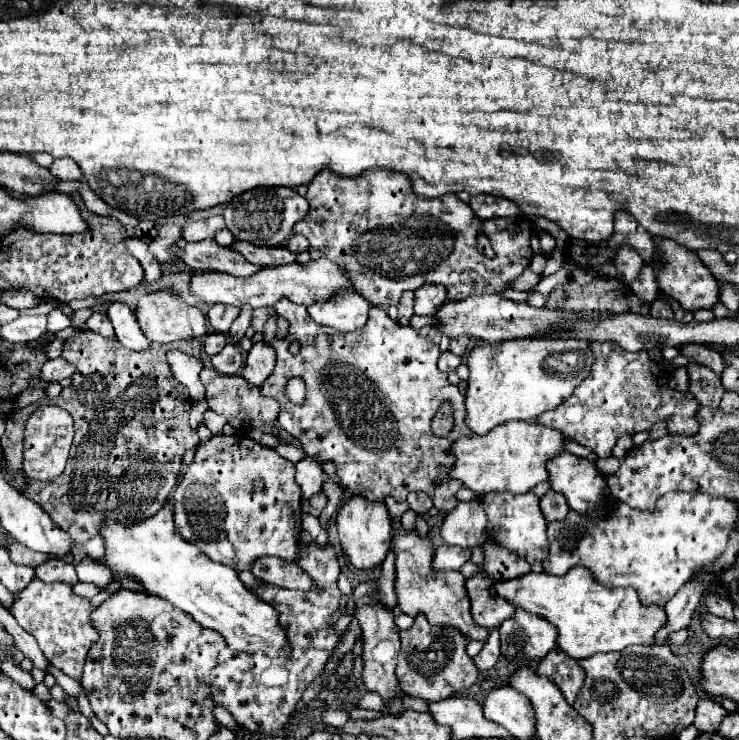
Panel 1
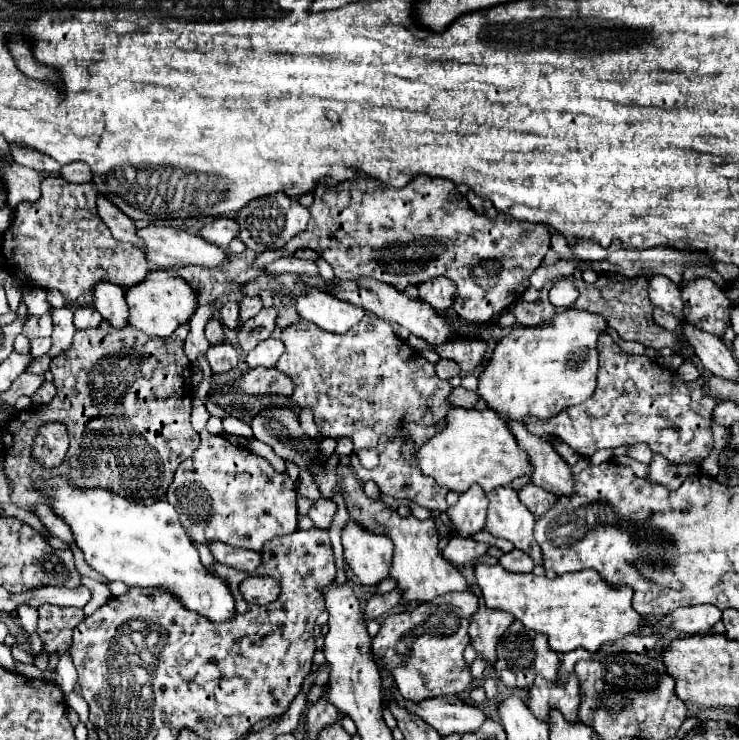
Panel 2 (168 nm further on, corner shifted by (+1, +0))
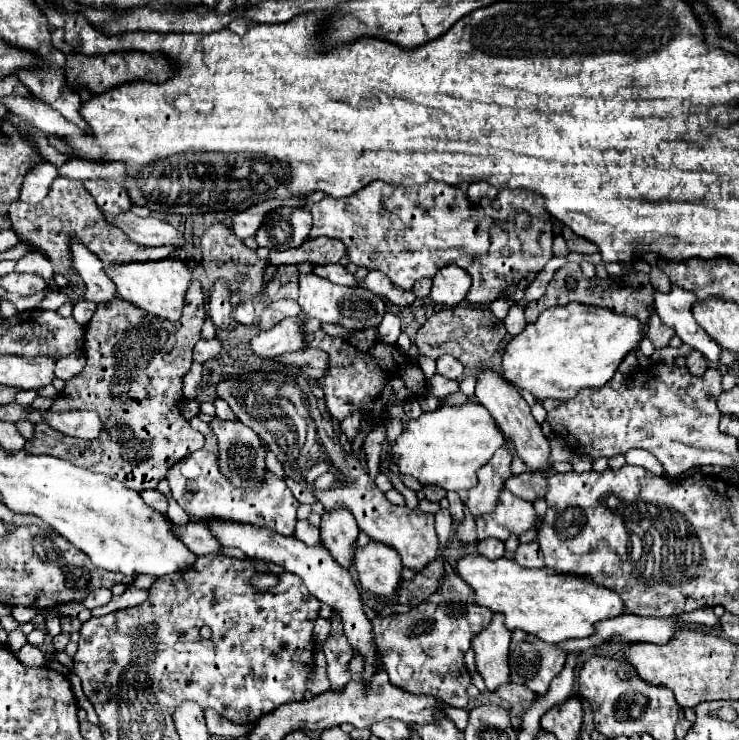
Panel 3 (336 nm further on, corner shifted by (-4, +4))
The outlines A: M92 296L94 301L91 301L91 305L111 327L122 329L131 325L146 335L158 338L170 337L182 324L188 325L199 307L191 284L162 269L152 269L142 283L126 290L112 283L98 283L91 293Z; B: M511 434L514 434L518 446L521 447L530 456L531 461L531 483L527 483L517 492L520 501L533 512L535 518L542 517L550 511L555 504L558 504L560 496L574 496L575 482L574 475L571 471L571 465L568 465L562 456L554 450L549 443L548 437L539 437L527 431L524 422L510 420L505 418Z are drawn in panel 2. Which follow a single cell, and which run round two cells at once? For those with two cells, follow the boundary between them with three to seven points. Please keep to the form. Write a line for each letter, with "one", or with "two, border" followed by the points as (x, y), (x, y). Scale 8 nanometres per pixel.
A: two, border (125, 290), (124, 298), (129, 308), (129, 324)
B: two, border (530, 483), (549, 490), (558, 498)

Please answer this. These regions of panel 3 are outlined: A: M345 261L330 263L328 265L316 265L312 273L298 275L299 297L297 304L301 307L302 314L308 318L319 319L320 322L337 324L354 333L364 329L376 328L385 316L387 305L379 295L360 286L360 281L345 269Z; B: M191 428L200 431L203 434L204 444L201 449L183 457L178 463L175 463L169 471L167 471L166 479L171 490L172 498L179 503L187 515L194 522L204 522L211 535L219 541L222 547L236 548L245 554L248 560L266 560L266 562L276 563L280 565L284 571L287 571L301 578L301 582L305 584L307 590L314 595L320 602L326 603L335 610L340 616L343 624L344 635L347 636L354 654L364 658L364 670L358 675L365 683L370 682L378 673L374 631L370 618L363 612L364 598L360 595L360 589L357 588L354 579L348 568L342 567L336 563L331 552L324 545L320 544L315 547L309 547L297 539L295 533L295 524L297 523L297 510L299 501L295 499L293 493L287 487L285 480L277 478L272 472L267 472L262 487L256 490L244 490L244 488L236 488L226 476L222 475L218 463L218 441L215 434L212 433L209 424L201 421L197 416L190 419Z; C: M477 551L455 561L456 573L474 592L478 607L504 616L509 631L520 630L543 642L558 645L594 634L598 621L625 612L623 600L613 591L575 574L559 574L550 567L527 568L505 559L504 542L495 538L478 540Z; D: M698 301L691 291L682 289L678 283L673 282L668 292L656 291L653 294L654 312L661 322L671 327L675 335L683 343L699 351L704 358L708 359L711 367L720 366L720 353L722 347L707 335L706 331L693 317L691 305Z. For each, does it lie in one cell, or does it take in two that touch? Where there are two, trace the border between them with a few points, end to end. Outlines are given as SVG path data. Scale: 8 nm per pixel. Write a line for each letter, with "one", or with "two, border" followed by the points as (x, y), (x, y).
A: two, border (312, 273), (334, 283), (359, 286)
B: two, border (204, 522), (224, 518), (228, 521), (266, 526), (280, 534), (292, 536)
C: two, border (476, 553), (483, 554), (492, 559), (503, 557)
D: one

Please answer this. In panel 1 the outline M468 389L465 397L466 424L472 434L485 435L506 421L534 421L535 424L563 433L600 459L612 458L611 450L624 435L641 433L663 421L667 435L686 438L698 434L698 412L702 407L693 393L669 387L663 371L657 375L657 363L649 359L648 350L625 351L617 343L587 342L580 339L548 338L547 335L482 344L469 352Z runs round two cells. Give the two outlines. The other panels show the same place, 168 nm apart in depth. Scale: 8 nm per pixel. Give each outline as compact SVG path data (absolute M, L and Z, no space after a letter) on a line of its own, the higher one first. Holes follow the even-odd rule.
M547 335L482 344L474 347L467 355L466 365L469 367L470 375L464 396L467 408L466 424L472 434L476 435L485 435L506 421L532 422L542 413L559 407L571 398L579 383L591 374L596 360L590 342L576 338L548 338Z
M595 341L590 347L596 355L591 374L579 383L569 400L536 417L535 424L563 433L600 459L612 458L611 450L620 437L641 433L656 422L664 422L667 435L691 438L698 434L699 400L688 390L679 392L669 387L663 371L657 375L657 363L649 359L648 350L630 352L617 343Z

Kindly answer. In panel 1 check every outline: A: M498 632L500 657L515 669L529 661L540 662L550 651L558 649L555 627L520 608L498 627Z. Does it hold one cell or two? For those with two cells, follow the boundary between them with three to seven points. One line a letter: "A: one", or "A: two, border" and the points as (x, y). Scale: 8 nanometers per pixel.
A: one

